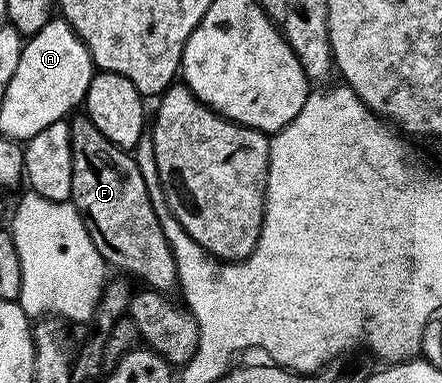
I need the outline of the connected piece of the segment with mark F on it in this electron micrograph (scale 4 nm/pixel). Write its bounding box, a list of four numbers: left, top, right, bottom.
[69,113,177,293]

